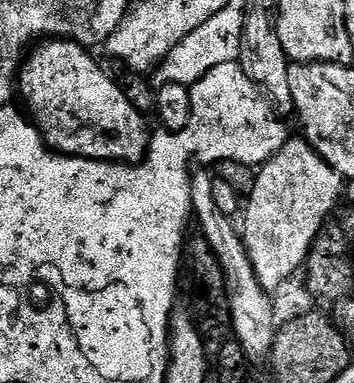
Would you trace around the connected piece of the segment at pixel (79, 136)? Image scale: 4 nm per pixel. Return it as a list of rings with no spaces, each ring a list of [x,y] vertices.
[[[51,38],[35,47],[30,49],[20,67],[17,92],[20,97],[23,95],[28,108],[26,111],[43,137],[43,143],[48,149],[65,156],[78,156],[85,160],[130,161],[133,109],[128,93],[123,93],[99,69],[98,62],[82,44]]]

